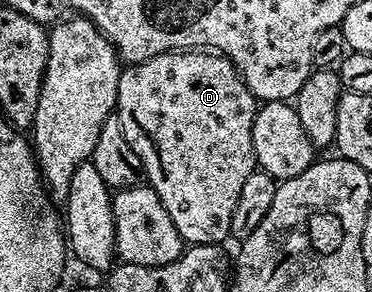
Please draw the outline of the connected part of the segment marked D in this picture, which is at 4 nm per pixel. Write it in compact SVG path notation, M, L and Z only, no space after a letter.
M189 50L186 52L167 52L158 54L141 64L127 65L118 78L118 98L116 99L115 116L122 122L122 134L126 134L126 142L130 142L130 150L138 154L144 167L143 175L147 183L156 191L158 198L162 198L162 206L166 206L166 214L178 226L178 234L189 245L193 244L219 244L225 243L230 236L230 218L234 218L234 205L238 203L238 194L242 194L242 186L252 172L257 171L258 165L254 154L252 141L252 127L256 117L258 101L251 90L240 79L238 70L220 53L211 50Z

